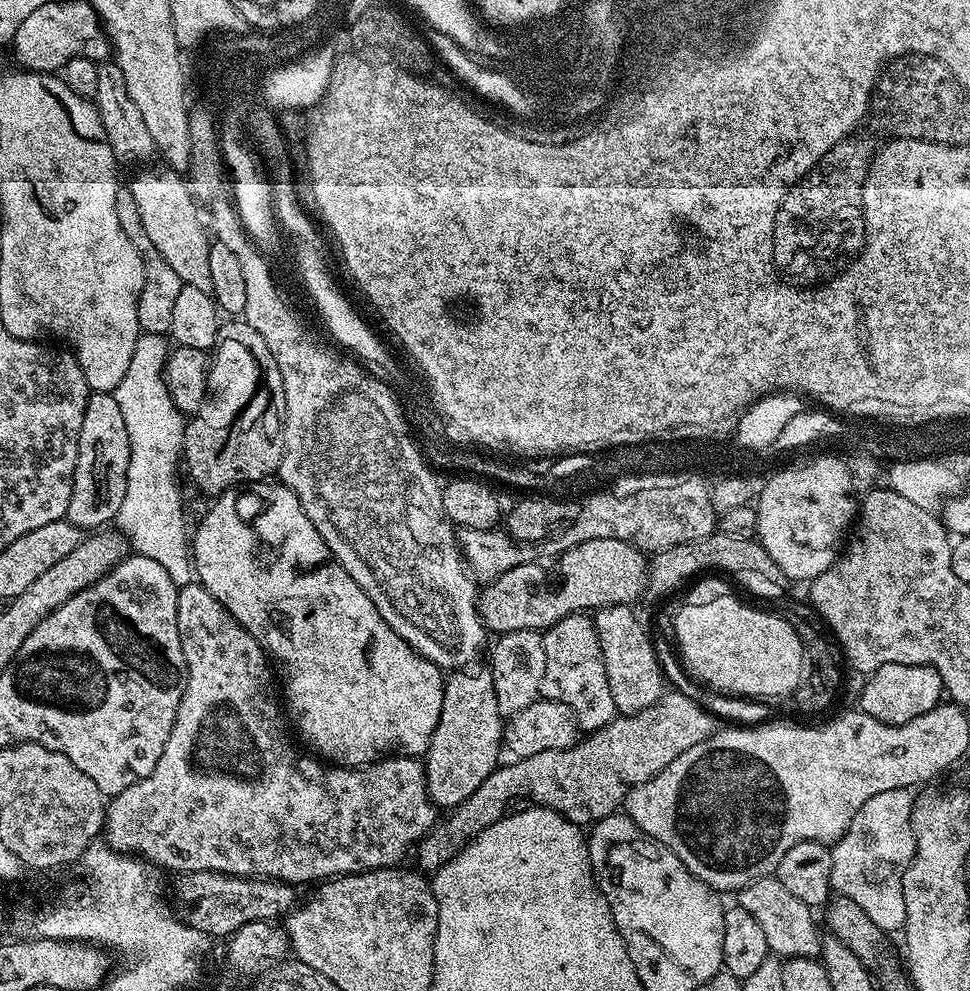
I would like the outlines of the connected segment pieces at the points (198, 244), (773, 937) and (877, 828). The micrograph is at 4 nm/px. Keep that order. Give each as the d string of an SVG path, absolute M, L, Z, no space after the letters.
M167 166L150 168L138 173L132 180L128 193L138 206L139 220L155 249L174 269L180 281L198 290L211 293L210 252L212 243L209 231L200 220L197 201L192 199L187 181Z
M775 875L758 878L753 884L739 889L738 907L746 910L746 914L754 914L758 926L766 933L769 953L780 958L791 958L794 956L819 957L820 941L822 932L816 929L816 920L813 909L806 902L794 898L786 886L777 880Z
M906 788L872 795L851 819L842 839L831 847L831 884L837 895L858 904L884 933L901 931L906 904L902 897L905 872L916 854L912 830L913 793Z

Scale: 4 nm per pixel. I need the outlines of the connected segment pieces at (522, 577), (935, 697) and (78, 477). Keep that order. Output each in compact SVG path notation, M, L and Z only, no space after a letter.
M594 538L590 542L582 542L557 553L552 564L540 564L541 562L531 560L522 566L514 566L514 570L506 570L506 574L502 574L497 580L489 580L483 585L478 603L480 619L489 633L540 632L576 612L608 608L615 604L631 605L640 595L645 595L650 560L633 544L627 544L618 538Z
M887 664L867 677L858 708L883 724L901 725L926 714L926 710L934 710L944 695L944 683L938 670L925 664Z
M92 392L86 402L86 414L82 418L78 458L66 519L81 530L100 530L111 525L122 506L122 498L126 498L129 466L130 442L122 409L118 407L113 393Z

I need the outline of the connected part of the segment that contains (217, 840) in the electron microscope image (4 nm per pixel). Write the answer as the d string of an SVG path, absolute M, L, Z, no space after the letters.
M193 582L179 589L176 597L178 638L182 642L182 654L188 671L188 675L184 677L184 693L176 711L174 726L170 730L170 738L166 738L166 750L162 750L162 758L158 758L158 766L154 766L154 770L150 770L146 778L134 782L134 786L126 786L122 794L107 801L102 836L108 847L115 852L147 860L161 870L169 868L172 874L221 872L231 876L259 876L266 880L284 880L293 886L301 886L300 884L306 883L307 880L323 882L333 876L347 876L349 872L369 872L371 868L391 868L399 865L403 861L400 859L407 852L409 855L438 823L438 809L428 797L424 760L415 756L393 755L391 758L381 758L363 766L333 766L331 763L321 762L315 755L303 756L288 737L289 729L286 727L286 716L278 699L278 688L277 685L276 688L272 685L272 672L268 669L270 660L259 642L228 613L226 606L222 606L222 602L218 602L218 598L214 598L214 594L210 594L210 590L206 590L200 583Z

